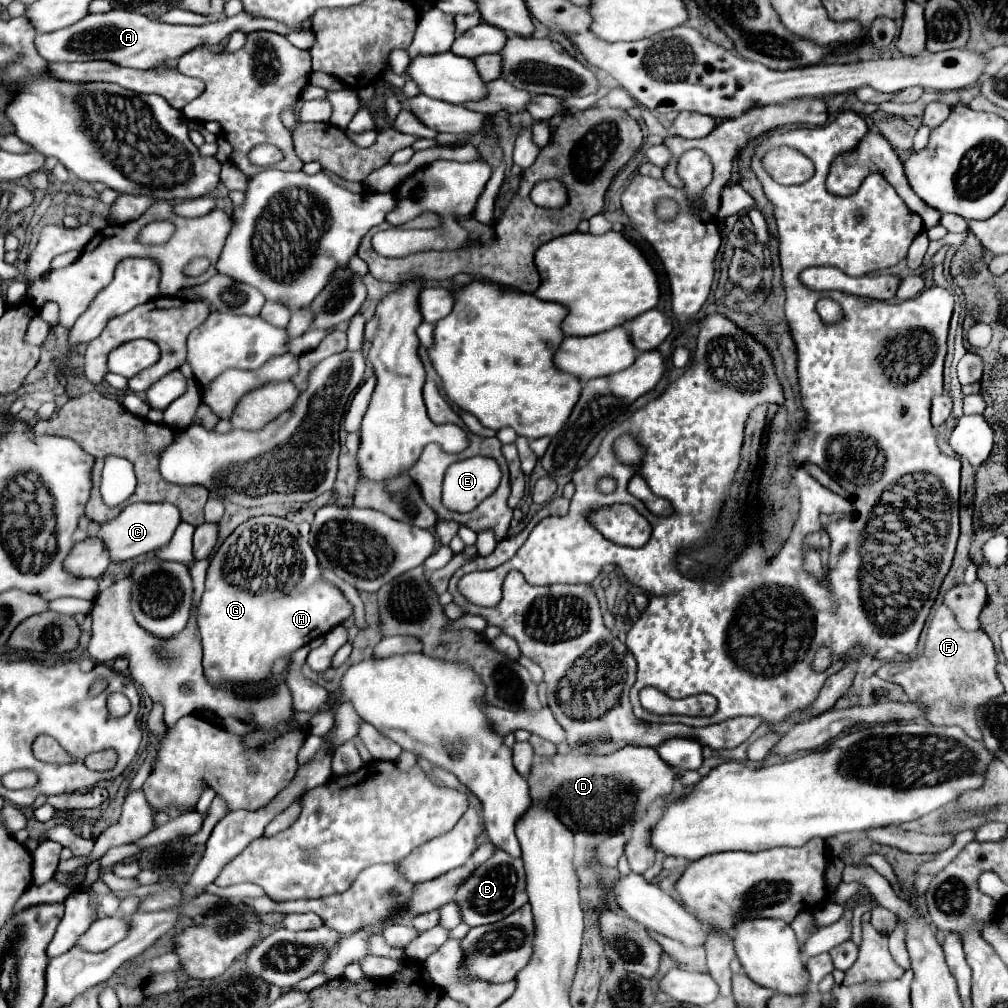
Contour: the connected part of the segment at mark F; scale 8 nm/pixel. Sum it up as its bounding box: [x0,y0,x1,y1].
[876,605,1004,739]

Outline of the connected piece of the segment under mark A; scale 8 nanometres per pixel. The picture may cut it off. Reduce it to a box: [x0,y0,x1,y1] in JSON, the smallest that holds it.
[36,11,296,69]

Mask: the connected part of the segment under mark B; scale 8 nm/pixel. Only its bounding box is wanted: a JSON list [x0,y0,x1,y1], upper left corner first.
[454,849,528,927]

